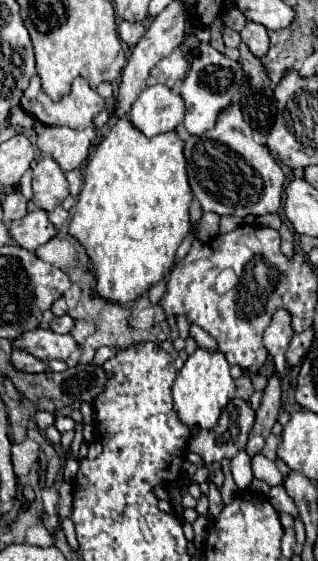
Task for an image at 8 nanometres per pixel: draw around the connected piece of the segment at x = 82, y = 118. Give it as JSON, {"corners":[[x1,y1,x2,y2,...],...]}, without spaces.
{"corners":[[33,74,29,88,27,88,27,90,23,92,23,96,21,96,21,106,23,106,23,110,25,110,27,114,31,114,33,118,37,118,39,122,43,122,43,124,47,124,47,126,69,126,69,128,81,130,81,128,87,128,87,126,93,122,93,118,95,118,101,110,105,110,105,100,87,84,85,78,79,76,79,78,73,82,73,86,71,86,69,96,63,96,61,100,53,102,53,100,43,92,39,76]]}

